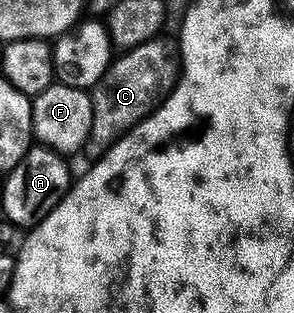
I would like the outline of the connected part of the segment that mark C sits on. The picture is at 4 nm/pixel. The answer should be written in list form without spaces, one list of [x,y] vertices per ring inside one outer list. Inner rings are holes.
[[[158,36],[139,44],[137,47],[126,49],[120,56],[114,57],[109,70],[93,86],[91,97],[93,99],[93,119],[91,120],[91,132],[83,147],[83,154],[89,160],[96,160],[113,147],[128,130],[133,130],[148,114],[161,105],[176,86],[178,78],[181,77],[181,59],[179,57],[179,46],[176,41],[168,42],[165,36]]]

